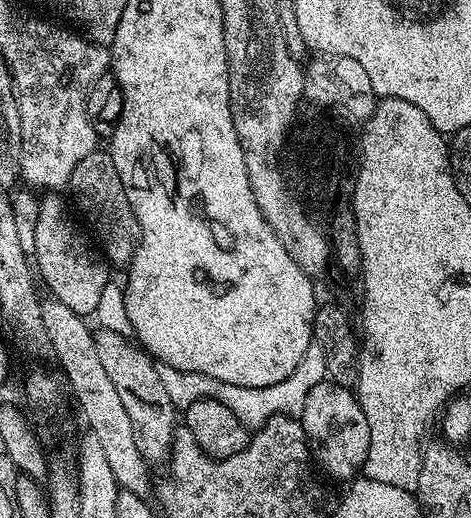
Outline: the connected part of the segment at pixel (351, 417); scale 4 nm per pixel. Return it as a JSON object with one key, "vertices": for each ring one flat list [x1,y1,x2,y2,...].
{"vertices":[[325,380,310,388,310,396,306,396,304,411,298,416,298,421,308,437,308,449,315,465,321,471,324,469,332,478,347,480,355,479,363,471,366,452,370,452,370,424,360,401,349,387]]}

